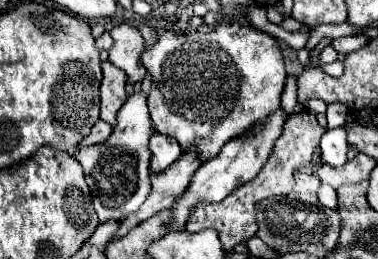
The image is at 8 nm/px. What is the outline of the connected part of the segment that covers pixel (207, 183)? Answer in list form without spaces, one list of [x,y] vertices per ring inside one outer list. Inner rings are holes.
[[[277,110],[273,116],[269,116],[269,120],[265,120],[265,124],[261,128],[257,128],[257,132],[253,132],[253,136],[241,136],[241,140],[231,140],[229,144],[225,144],[225,148],[221,148],[221,152],[213,160],[209,160],[209,164],[201,164],[197,168],[197,172],[193,174],[189,186],[185,188],[183,196],[173,204],[171,218],[165,226],[171,228],[173,232],[185,230],[185,224],[189,222],[189,216],[191,216],[195,204],[201,204],[201,202],[209,204],[213,200],[221,202],[233,190],[237,190],[237,188],[245,186],[247,182],[251,182],[259,174],[261,166],[267,162],[275,140],[281,136],[281,128],[283,128],[285,120],[287,118],[283,116],[283,112]]]

